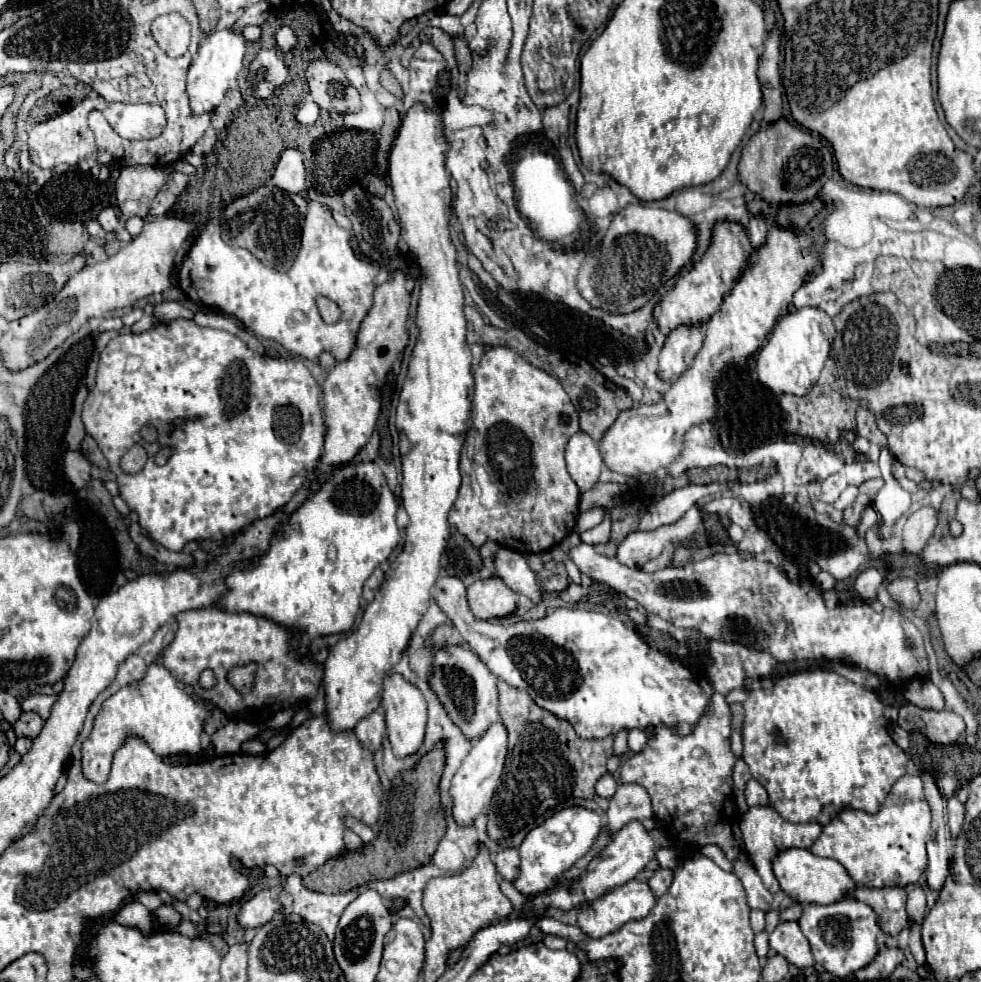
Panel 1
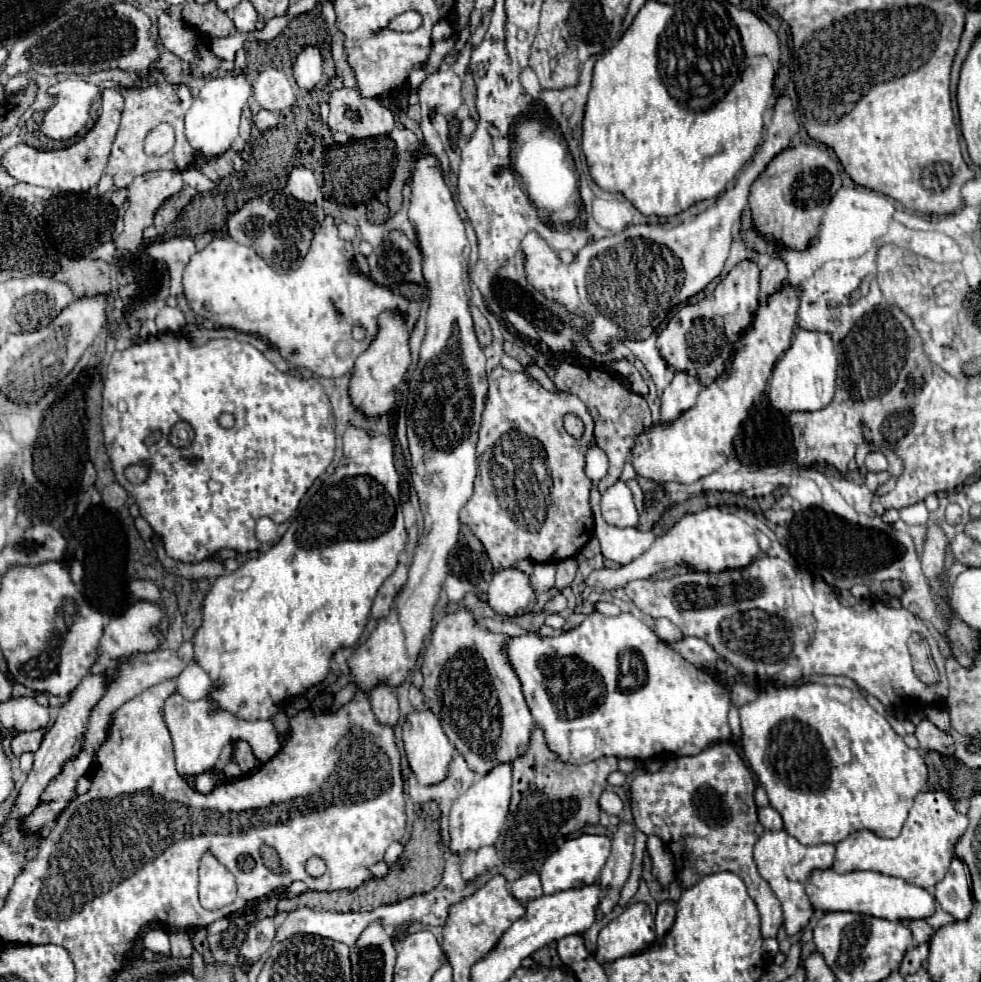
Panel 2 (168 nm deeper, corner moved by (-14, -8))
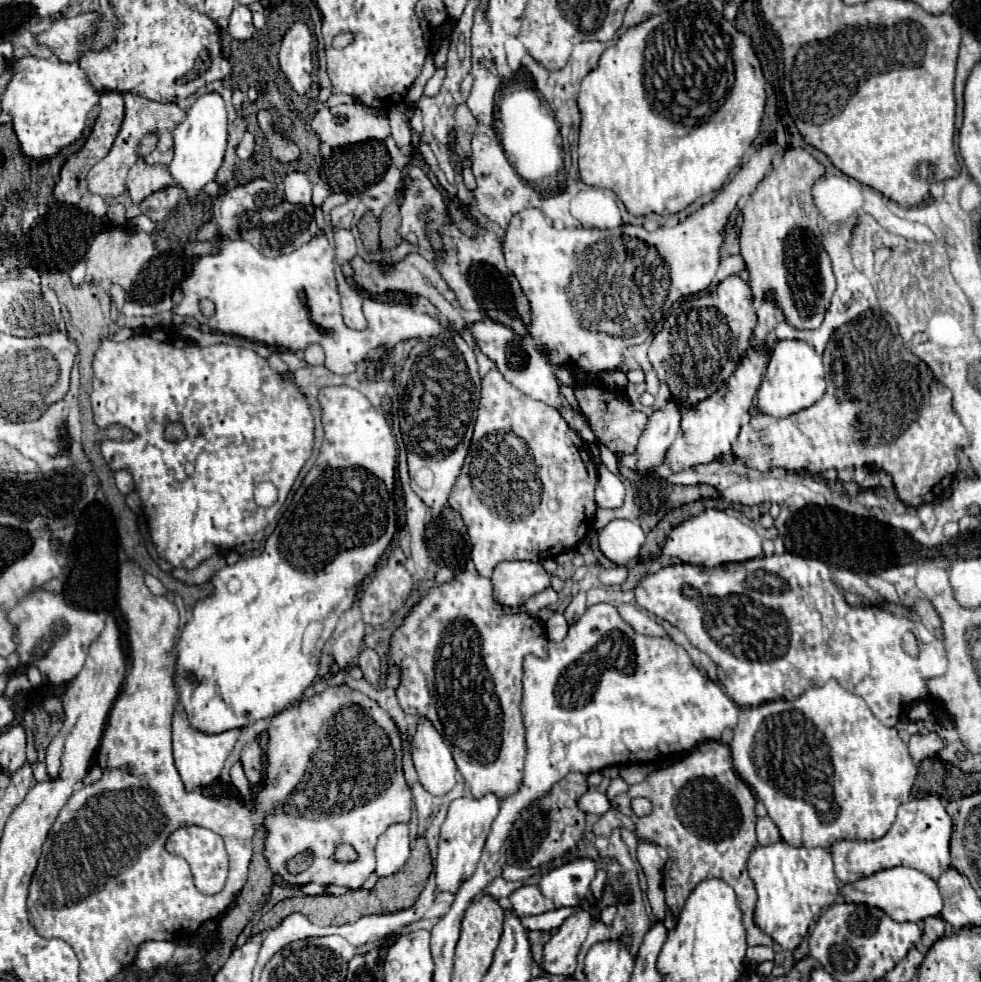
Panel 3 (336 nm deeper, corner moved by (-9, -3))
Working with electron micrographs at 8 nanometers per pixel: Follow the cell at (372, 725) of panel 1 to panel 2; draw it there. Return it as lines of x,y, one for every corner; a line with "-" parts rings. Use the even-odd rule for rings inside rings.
376,686
370,694
374,716
384,726
396,726
398,722
398,698
390,686

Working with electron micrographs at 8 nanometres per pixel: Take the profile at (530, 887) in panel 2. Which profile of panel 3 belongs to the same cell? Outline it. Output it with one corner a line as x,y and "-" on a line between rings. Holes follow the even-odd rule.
525,885
521,889
517,889
511,897
509,897
513,911
517,911
519,917
531,917
531,915
541,915
547,911
547,901
541,895
539,887
535,885

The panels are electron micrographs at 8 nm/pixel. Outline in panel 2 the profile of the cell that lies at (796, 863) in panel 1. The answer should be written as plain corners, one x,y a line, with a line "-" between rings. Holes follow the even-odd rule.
832,868
812,870
806,880
806,894
810,904
822,912
860,912
884,920
928,918
934,914
934,898
918,886
906,884
902,878
882,876
878,872
846,872
838,874

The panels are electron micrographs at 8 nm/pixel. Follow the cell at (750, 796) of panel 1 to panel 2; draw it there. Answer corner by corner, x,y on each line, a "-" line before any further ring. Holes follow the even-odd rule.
772,806
758,808
758,818
764,828
782,828
782,816

